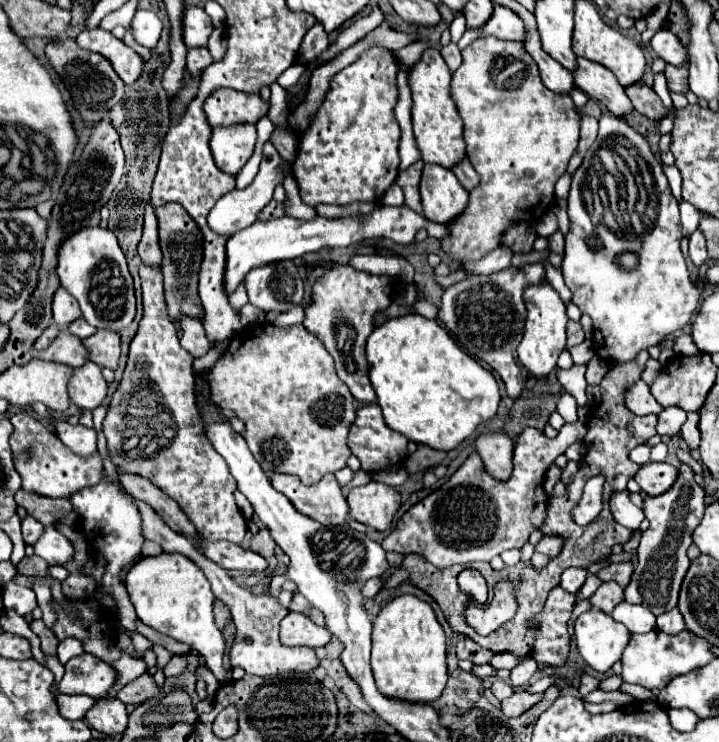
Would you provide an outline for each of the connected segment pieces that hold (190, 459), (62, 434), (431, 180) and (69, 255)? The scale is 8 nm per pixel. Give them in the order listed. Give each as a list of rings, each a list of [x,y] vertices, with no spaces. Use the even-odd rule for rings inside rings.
[[[147,265],[139,267],[139,275],[143,287],[143,319],[129,345],[129,357],[123,379],[119,381],[113,393],[107,417],[103,421],[109,455],[119,469],[151,479],[153,485],[157,485],[171,499],[175,499],[189,517],[189,521],[195,525],[195,529],[199,529],[199,533],[205,539],[209,541],[227,539],[231,543],[241,543],[247,533],[247,523],[233,499],[233,491],[237,485],[227,469],[227,463],[223,461],[221,455],[217,455],[215,449],[211,449],[211,443],[203,433],[203,423],[199,419],[199,409],[193,389],[193,357],[179,345],[177,329],[169,319],[163,297],[163,275],[157,267],[147,267]]]
[[[59,421],[55,425],[57,437],[79,457],[91,457],[97,453],[97,435],[93,429],[87,429],[83,425],[69,425],[65,421]]]
[[[425,165],[419,191],[423,215],[435,223],[449,223],[467,207],[467,191],[461,187],[451,169]]]
[[[91,227],[79,229],[79,233],[67,237],[67,241],[59,245],[57,275],[61,287],[65,287],[79,301],[83,317],[89,325],[111,331],[121,331],[131,325],[135,317],[133,279],[113,231]]]

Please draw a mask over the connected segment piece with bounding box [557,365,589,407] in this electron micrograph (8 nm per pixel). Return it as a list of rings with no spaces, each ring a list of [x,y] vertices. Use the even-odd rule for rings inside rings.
[[[581,365],[581,367],[571,367],[571,369],[567,369],[567,371],[559,369],[559,371],[557,371],[557,377],[559,377],[559,383],[563,385],[563,389],[575,397],[575,401],[577,401],[579,407],[585,407],[585,405],[589,403],[589,401],[587,401],[587,393],[585,393],[585,389],[587,389],[585,365]]]

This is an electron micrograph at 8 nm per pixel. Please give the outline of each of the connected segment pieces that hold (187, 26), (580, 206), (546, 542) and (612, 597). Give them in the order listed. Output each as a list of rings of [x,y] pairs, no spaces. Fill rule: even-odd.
[[[189,5],[183,13],[183,43],[187,47],[205,47],[213,25],[205,9]]]
[[[603,115],[603,117],[599,119],[599,137],[597,137],[597,141],[595,141],[595,143],[593,143],[593,147],[587,151],[587,155],[585,155],[585,159],[583,159],[581,167],[573,173],[573,183],[571,183],[571,191],[569,191],[569,199],[567,199],[567,201],[569,201],[569,219],[571,219],[571,229],[569,229],[567,237],[565,237],[565,259],[563,259],[561,273],[563,273],[563,277],[565,277],[567,287],[569,287],[569,289],[571,289],[571,293],[573,293],[573,299],[571,299],[571,301],[581,309],[581,313],[587,313],[587,315],[593,319],[593,349],[597,349],[597,351],[595,351],[595,355],[597,355],[597,357],[601,357],[601,359],[613,359],[615,363],[627,363],[627,361],[633,361],[641,349],[649,349],[649,347],[653,347],[653,345],[659,345],[659,343],[661,343],[669,333],[683,329],[683,327],[693,319],[695,309],[697,309],[697,305],[699,305],[701,289],[699,289],[699,287],[693,283],[693,279],[689,277],[689,269],[687,269],[685,257],[683,257],[683,253],[681,253],[683,227],[681,227],[681,221],[679,221],[679,207],[677,207],[677,199],[673,197],[673,193],[671,193],[671,189],[669,189],[669,183],[667,183],[667,177],[665,177],[663,169],[661,169],[661,163],[653,157],[651,147],[649,147],[649,143],[645,141],[645,137],[643,137],[643,135],[639,135],[633,127],[629,127],[623,119]],[[617,139],[627,139],[627,141],[631,141],[631,145],[633,145],[633,147],[639,151],[639,155],[647,161],[647,165],[649,165],[649,169],[651,169],[651,173],[653,173],[653,181],[655,181],[653,185],[655,185],[657,203],[659,203],[659,207],[657,207],[657,219],[655,219],[651,225],[643,225],[643,233],[637,233],[637,235],[643,235],[643,237],[637,237],[637,239],[631,239],[631,237],[615,237],[615,233],[611,233],[611,229],[607,229],[607,227],[605,227],[605,223],[593,223],[593,221],[591,221],[591,213],[593,213],[593,197],[597,195],[597,189],[599,189],[599,177],[597,177],[597,171],[595,171],[593,159],[595,159],[595,155],[597,155],[599,147],[601,147],[605,141],[615,143]]]
[[[545,535],[537,545],[535,545],[535,551],[547,555],[549,559],[557,557],[559,551],[561,551],[561,539],[557,535]]]
[[[609,581],[609,583],[603,583],[593,595],[591,595],[591,605],[597,607],[599,611],[603,613],[611,613],[613,607],[623,601],[623,589],[615,583],[615,581]]]

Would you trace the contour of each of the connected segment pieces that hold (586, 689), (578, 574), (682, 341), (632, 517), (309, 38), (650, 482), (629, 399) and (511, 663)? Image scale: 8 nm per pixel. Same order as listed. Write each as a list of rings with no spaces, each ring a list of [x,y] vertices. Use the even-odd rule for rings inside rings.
[[[583,675],[581,677],[581,685],[579,685],[579,693],[581,695],[589,695],[595,689],[599,689],[599,679],[595,679],[591,675]]]
[[[579,567],[565,569],[561,575],[561,587],[569,593],[577,593],[581,589],[581,585],[585,583],[585,577],[587,577],[585,569],[579,569]]]
[[[685,333],[685,335],[677,337],[673,351],[675,351],[675,353],[679,353],[679,355],[693,355],[693,353],[695,353],[695,351],[699,351],[699,349],[695,349],[695,341],[693,341],[693,337]]]
[[[623,489],[623,491],[615,491],[609,499],[609,507],[611,507],[611,513],[615,517],[617,523],[621,523],[623,527],[631,529],[631,531],[637,531],[641,521],[645,519],[643,515],[643,509],[635,507],[629,499],[629,491]]]
[[[315,23],[313,29],[305,35],[303,43],[301,43],[301,51],[299,51],[299,61],[307,63],[311,59],[317,59],[325,49],[329,47],[329,35],[325,33],[323,25]]]
[[[645,463],[633,477],[639,487],[655,497],[655,495],[661,495],[665,493],[677,479],[677,469],[669,463]]]
[[[637,381],[627,393],[625,393],[625,403],[635,415],[649,415],[649,413],[661,413],[663,407],[651,397],[649,385],[645,381]]]
[[[497,653],[495,659],[489,661],[489,665],[493,665],[495,669],[509,669],[511,671],[513,667],[517,667],[525,659],[531,659],[531,655],[521,657],[521,655],[515,655],[515,653]]]

